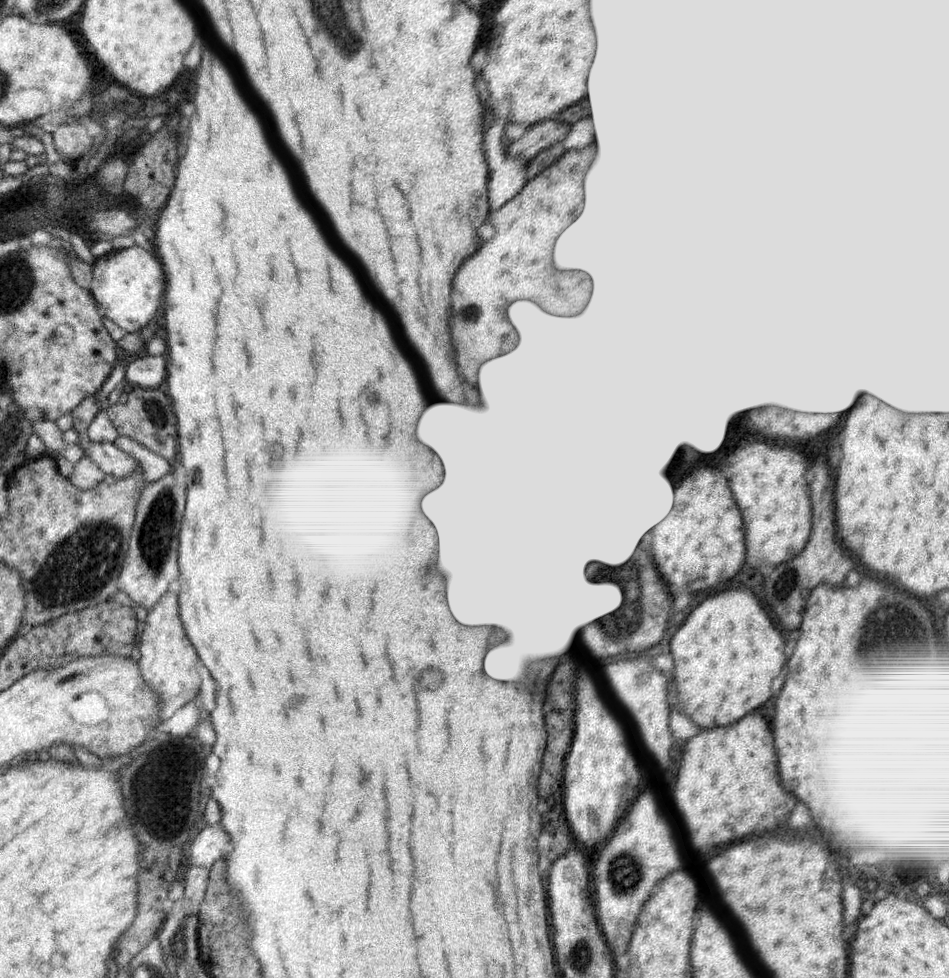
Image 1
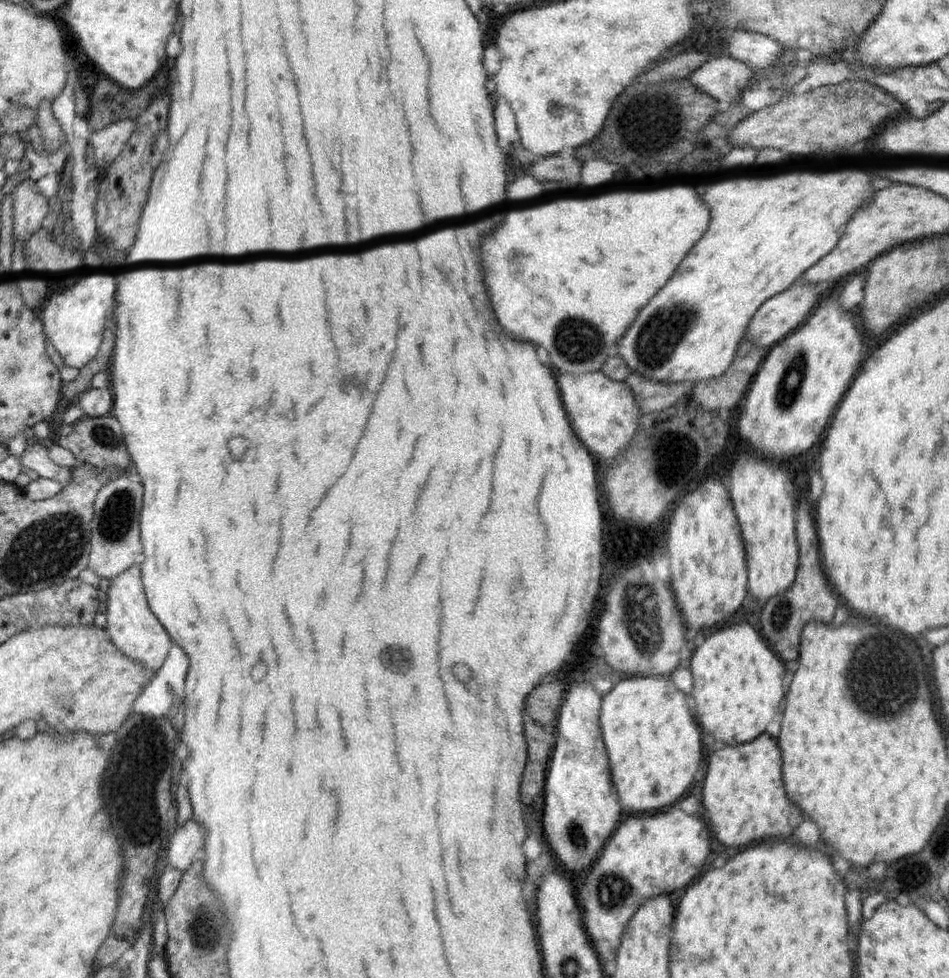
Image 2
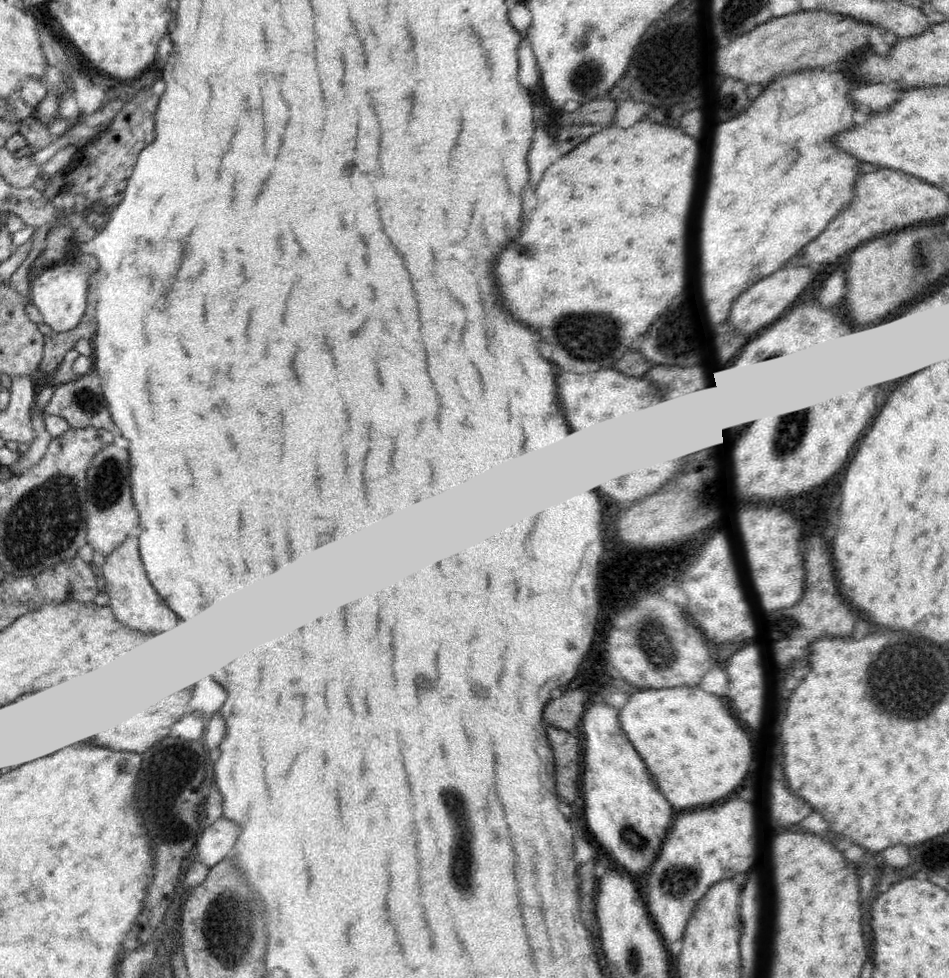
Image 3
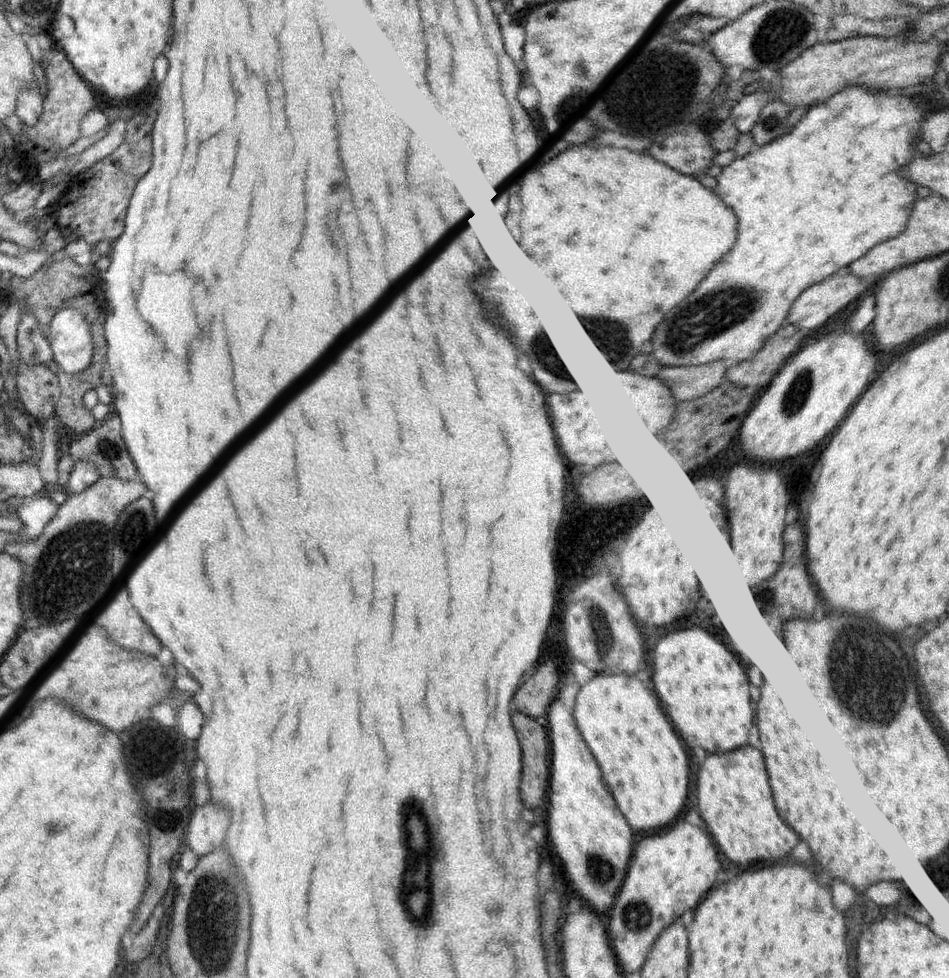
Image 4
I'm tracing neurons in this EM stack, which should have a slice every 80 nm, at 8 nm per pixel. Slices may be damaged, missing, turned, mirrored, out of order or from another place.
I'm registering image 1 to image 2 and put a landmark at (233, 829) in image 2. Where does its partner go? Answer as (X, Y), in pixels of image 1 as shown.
(267, 824)

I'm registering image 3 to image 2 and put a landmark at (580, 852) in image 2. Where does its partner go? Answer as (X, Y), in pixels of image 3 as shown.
(638, 841)

